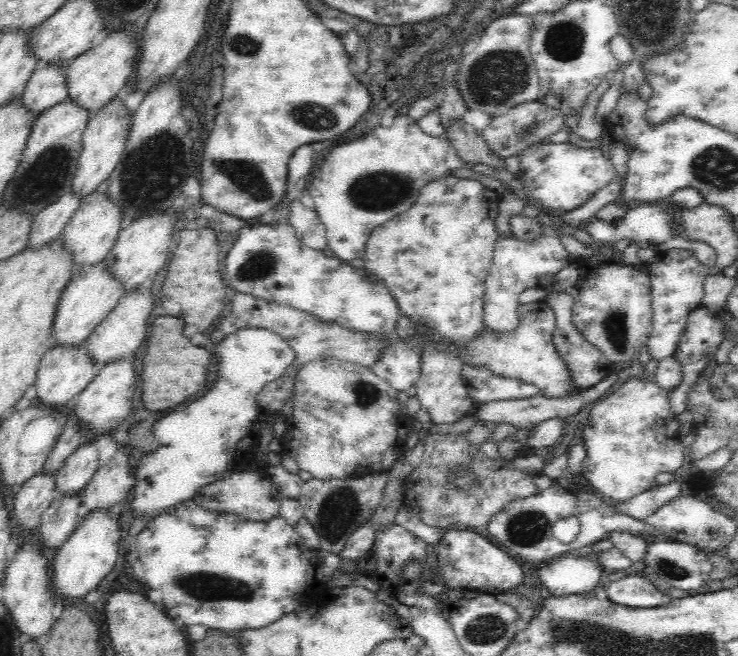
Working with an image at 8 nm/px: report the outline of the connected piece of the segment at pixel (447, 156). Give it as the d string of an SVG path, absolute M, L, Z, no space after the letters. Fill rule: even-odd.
M407 114L396 116L390 126L376 126L368 134L360 136L358 140L336 146L324 158L318 172L312 174L307 186L310 198L314 201L313 206L316 208L318 219L324 225L326 245L332 250L333 257L346 262L354 258L363 258L370 236L378 226L406 212L426 184L446 178L449 175L446 171L449 169L464 166L466 163L458 158L457 152L444 134L437 137L426 135L418 127L418 123Z

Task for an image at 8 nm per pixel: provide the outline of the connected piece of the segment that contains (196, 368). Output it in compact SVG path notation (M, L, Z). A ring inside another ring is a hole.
M160 315L152 320L152 324L150 323L150 335L144 352L142 374L140 374L140 390L142 390L144 406L152 412L172 408L176 406L176 400L178 404L182 404L204 388L206 372L208 372L206 368L213 361L213 355L210 356L204 348L192 346L184 338L183 324L180 318Z

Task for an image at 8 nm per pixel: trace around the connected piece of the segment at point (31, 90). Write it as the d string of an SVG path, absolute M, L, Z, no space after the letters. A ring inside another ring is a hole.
M59 64L36 66L20 97L21 105L25 106L28 112L33 112L33 118L38 118L44 110L50 110L52 106L67 100L66 77L65 73L61 72L61 66L59 66Z

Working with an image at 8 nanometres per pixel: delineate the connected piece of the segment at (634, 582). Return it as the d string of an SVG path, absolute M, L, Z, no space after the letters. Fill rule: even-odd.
M626 576L622 580L610 581L606 591L610 601L630 607L660 606L666 600L662 591L656 589L650 578L646 580L646 578Z

